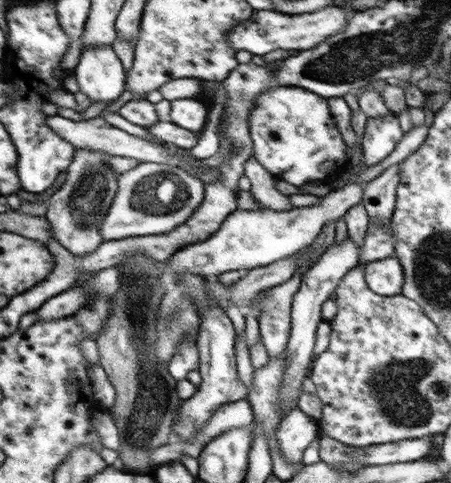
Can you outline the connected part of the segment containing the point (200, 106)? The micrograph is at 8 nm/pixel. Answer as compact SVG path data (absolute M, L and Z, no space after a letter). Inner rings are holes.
M200 98L179 99L171 102L171 123L183 129L199 133L206 124L206 103Z

